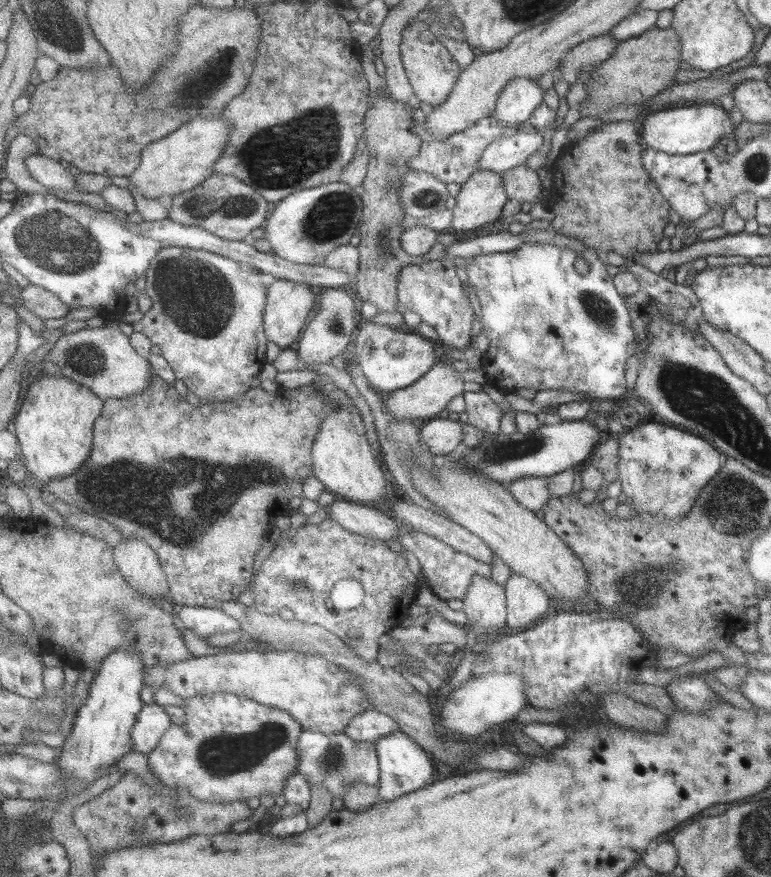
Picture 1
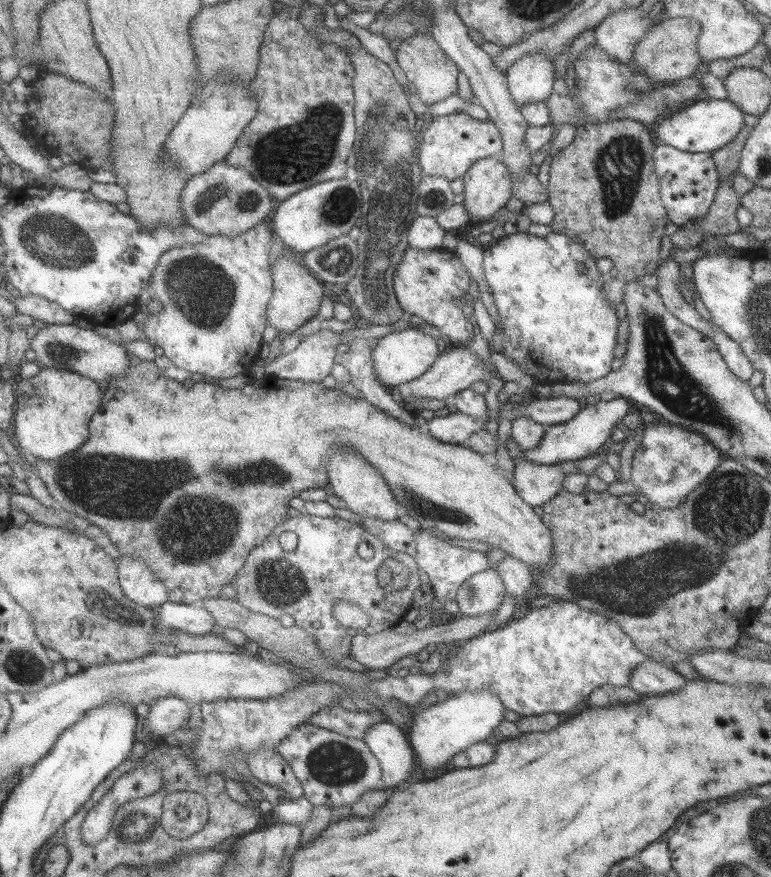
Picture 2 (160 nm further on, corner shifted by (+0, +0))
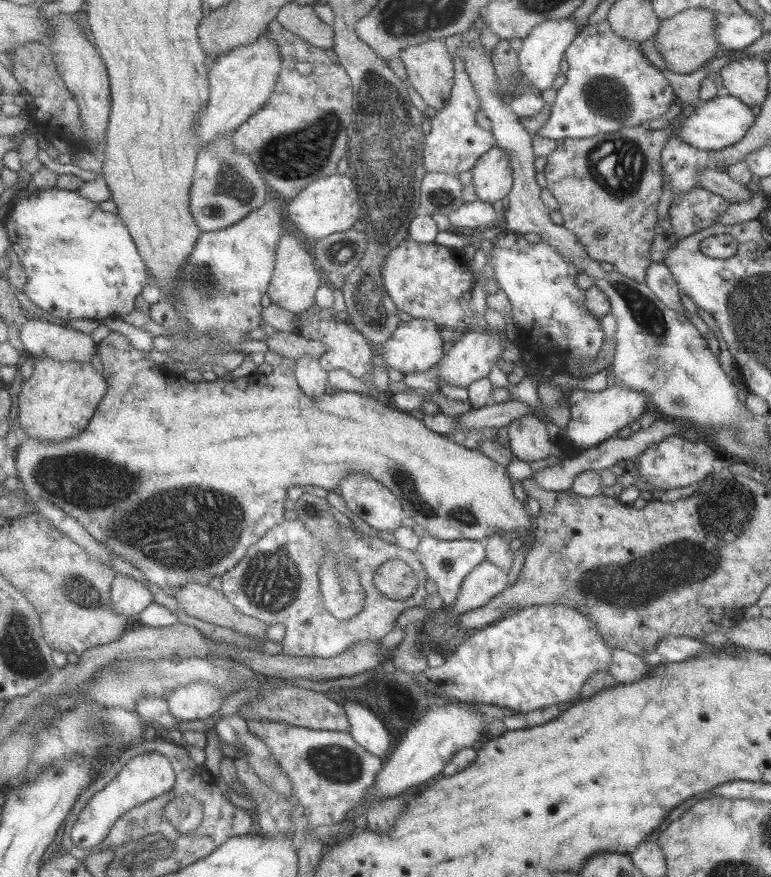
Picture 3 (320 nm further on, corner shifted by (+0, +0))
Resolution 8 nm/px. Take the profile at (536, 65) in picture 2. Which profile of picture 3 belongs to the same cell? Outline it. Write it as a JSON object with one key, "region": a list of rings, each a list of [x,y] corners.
{"region":[[[569,17],[559,18],[559,20],[543,20],[541,24],[537,24],[523,38],[521,48],[517,50],[517,64],[519,64],[519,72],[527,80],[525,84],[531,84],[540,93],[551,88],[552,82],[559,72],[559,64],[563,59],[563,53],[581,30],[582,28],[573,24],[573,20]]]}

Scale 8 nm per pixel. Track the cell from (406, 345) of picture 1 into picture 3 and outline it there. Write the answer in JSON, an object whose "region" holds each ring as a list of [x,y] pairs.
{"region":[[[412,317],[410,320],[402,322],[395,334],[382,346],[383,356],[387,362],[386,366],[403,374],[425,372],[443,356],[441,344],[443,344],[443,340],[439,336],[439,326],[434,320]]]}

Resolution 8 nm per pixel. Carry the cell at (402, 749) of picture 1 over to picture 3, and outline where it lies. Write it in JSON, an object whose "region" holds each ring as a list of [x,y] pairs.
{"region":[[[344,698],[344,709],[350,722],[350,733],[363,748],[387,760],[393,752],[393,736],[385,722],[377,718],[359,699]]]}

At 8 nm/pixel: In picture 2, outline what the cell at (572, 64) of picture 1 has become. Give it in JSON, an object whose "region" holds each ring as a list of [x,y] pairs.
{"region":[[[627,7],[605,15],[593,30],[593,44],[603,50],[603,54],[619,60],[621,64],[629,62],[633,49],[654,24],[652,17],[639,12],[638,8]]]}

